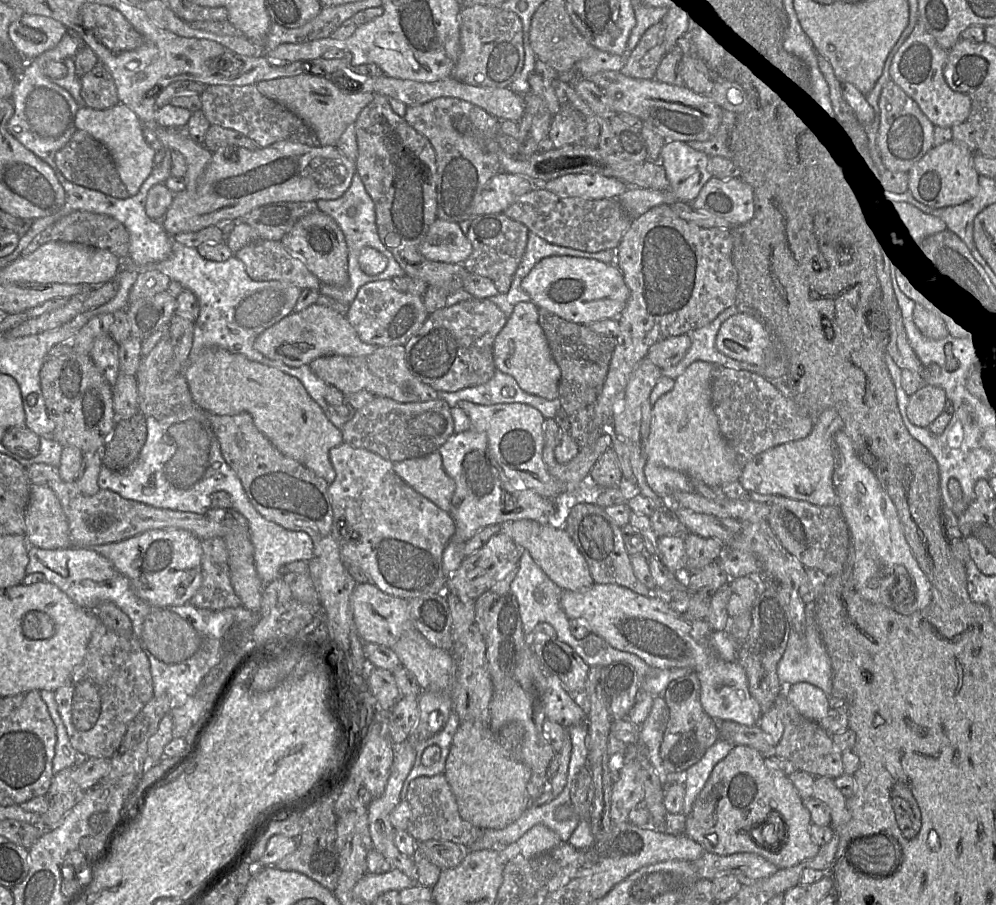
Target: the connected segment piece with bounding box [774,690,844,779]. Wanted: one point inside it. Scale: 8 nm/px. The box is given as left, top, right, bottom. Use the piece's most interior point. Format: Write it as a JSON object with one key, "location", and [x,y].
{"location":[805,743]}

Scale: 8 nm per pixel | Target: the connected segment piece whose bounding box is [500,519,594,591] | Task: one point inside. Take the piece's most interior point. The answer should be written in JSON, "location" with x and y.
{"location":[553,550]}

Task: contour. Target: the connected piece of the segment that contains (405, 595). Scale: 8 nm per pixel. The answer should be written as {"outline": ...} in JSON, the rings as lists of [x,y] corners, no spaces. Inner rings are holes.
{"outline":[[[343,442],[339,446],[330,450],[329,459],[336,472],[334,481],[330,483],[328,487],[333,509],[332,535],[339,547],[342,562],[346,566],[359,566],[369,575],[370,580],[374,585],[383,592],[397,598],[409,600],[427,594],[443,592],[449,577],[445,574],[443,569],[442,555],[447,543],[455,533],[455,523],[450,513],[442,510],[432,501],[416,492],[395,473],[391,461],[386,460],[373,452],[361,448],[355,448]]]}

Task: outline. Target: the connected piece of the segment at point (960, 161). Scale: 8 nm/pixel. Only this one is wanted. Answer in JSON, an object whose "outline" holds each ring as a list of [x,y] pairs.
{"outline":[[[954,140],[933,146],[907,172],[907,193],[912,199],[931,208],[946,208],[966,203],[978,192],[978,178],[973,156],[965,145]]]}

